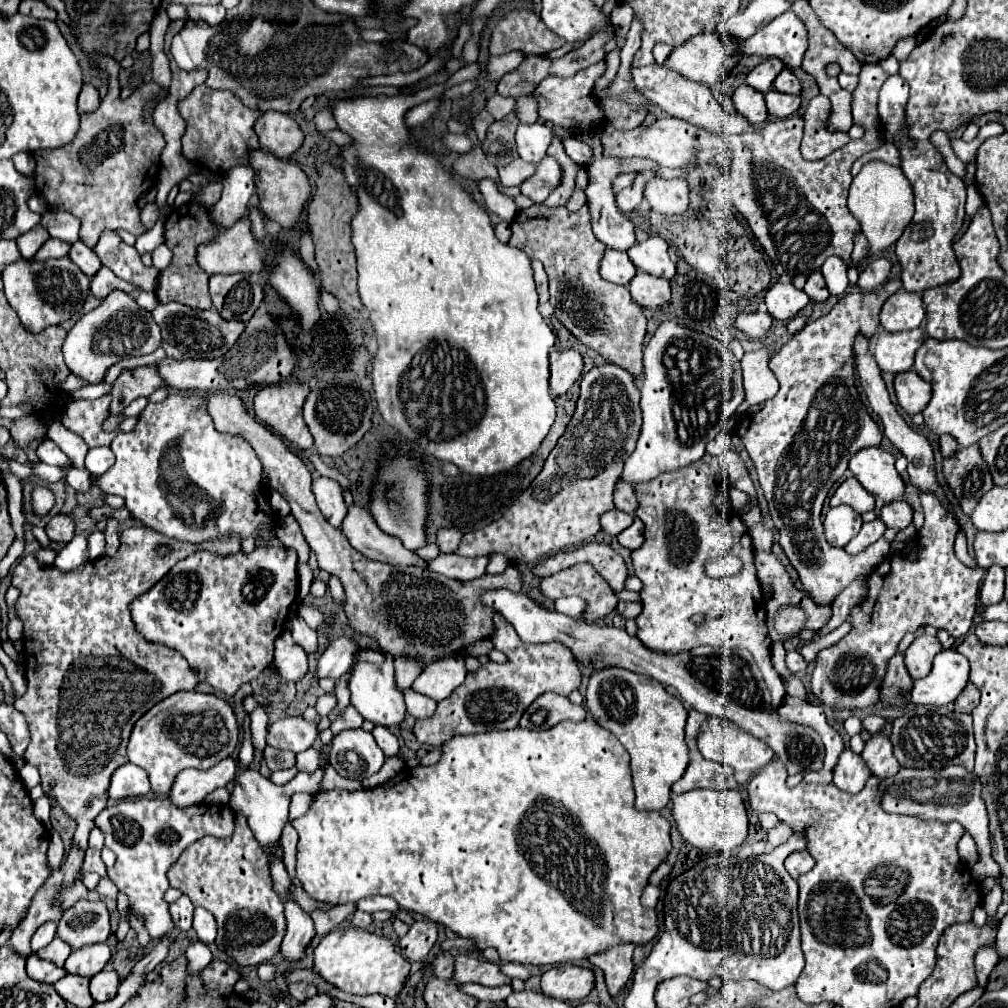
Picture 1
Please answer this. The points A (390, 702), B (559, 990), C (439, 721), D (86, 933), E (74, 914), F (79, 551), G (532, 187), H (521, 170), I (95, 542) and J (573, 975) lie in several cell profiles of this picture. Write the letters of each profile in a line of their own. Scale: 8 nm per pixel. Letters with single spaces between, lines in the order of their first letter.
A
B J
C
D E
F
G
H
I

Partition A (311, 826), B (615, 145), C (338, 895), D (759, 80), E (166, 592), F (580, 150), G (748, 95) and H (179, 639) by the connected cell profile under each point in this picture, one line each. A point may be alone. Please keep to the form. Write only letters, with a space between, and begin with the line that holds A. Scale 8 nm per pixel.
A C
B
D
E H
F
G

